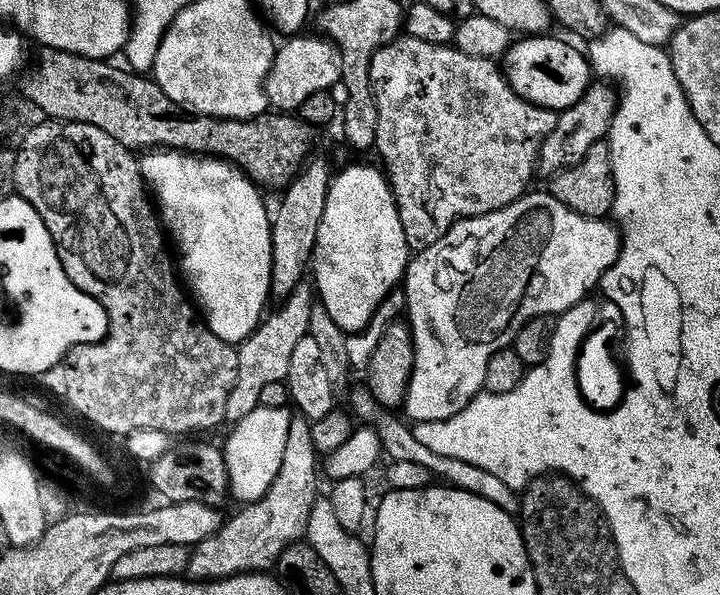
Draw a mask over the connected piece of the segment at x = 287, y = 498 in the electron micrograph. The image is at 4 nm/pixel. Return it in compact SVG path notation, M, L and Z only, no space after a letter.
M293 413L288 426L282 464L274 482L260 500L249 501L232 518L221 523L218 531L191 547L187 575L191 579L220 579L242 572L269 571L276 557L306 532L311 508L318 497L318 453L313 444L311 423Z

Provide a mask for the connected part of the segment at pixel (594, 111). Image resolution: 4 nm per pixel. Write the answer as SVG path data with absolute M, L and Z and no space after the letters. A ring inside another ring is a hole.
M589 83L588 89L582 94L582 98L578 98L578 102L574 102L574 106L563 109L557 115L554 130L550 130L550 134L546 134L536 159L539 175L541 177L544 175L545 178L555 176L557 172L562 172L578 163L580 157L588 153L590 146L601 143L610 130L617 103L618 92L611 83Z

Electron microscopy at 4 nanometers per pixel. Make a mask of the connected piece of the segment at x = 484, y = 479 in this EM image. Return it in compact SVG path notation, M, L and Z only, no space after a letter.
M389 414L376 428L381 451L389 461L417 462L417 464L426 466L427 469L431 470L435 477L446 479L443 481L453 487L465 489L470 493L477 493L480 497L502 506L503 509L513 514L519 511L519 497L515 489L506 486L500 478L495 477L488 470L483 470L482 467L471 466L470 463L464 462L462 459L435 454L434 450L429 450L422 442L418 442L414 437L412 428L409 425L404 426L405 421L403 419L400 420L396 419L396 416Z

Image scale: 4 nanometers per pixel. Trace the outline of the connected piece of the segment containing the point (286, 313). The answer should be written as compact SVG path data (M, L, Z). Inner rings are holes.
M302 282L289 296L283 297L279 301L280 308L276 308L268 315L263 317L262 323L256 327L250 335L241 340L236 348L236 357L238 358L238 374L236 381L232 387L232 393L229 394L224 407L225 421L235 422L241 420L246 414L250 414L250 410L254 410L259 405L261 391L265 385L270 382L287 381L288 371L290 370L290 353L294 351L294 345L300 339L308 335L308 327L310 326L310 310L314 303L314 288L311 283Z

